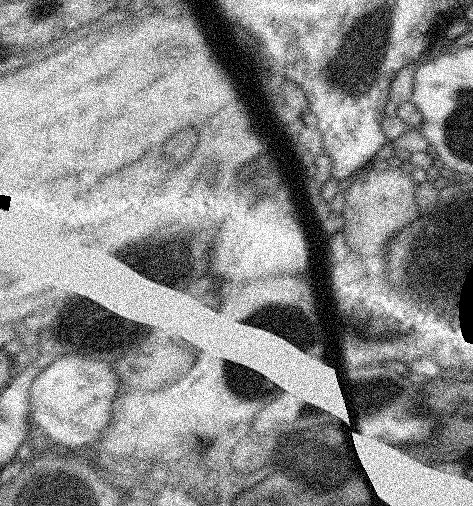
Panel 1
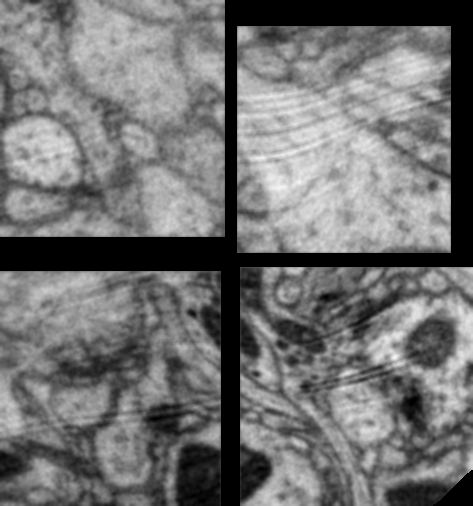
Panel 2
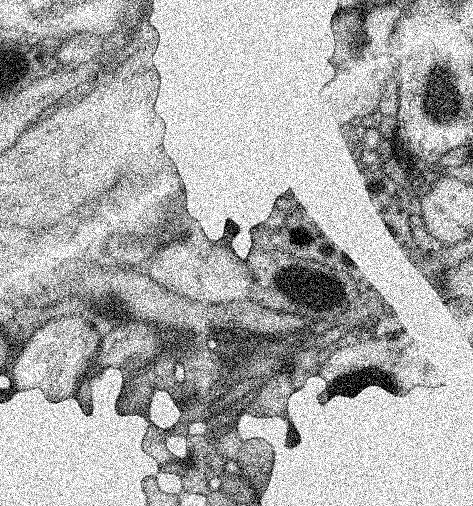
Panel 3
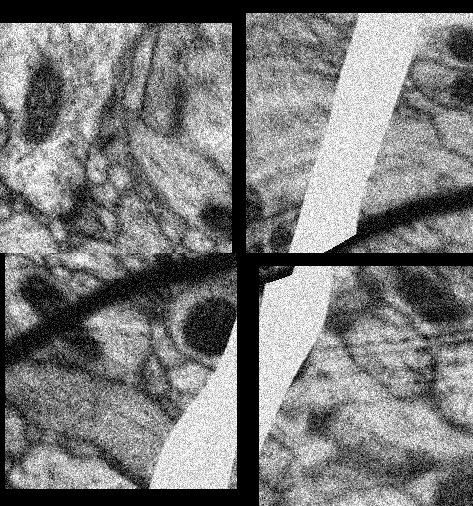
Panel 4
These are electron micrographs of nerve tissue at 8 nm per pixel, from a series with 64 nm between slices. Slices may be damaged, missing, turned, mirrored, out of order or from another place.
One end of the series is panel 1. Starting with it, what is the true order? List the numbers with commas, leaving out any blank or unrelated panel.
1, 4, 3, 2

